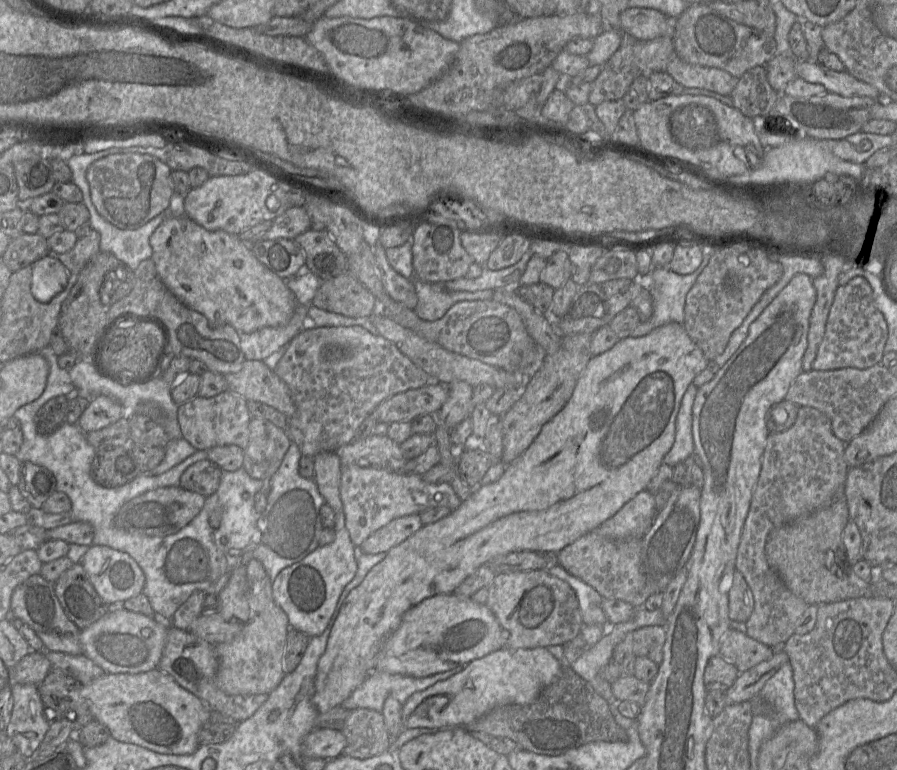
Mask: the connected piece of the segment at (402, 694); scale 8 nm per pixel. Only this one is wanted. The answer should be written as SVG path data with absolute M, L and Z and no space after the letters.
M465 665L423 678L372 671L367 678L341 703L341 707L354 710L367 708L381 712L388 696L404 703L413 693L422 691L438 681L461 672Z

